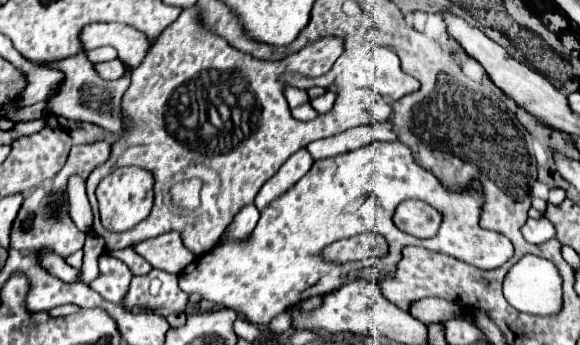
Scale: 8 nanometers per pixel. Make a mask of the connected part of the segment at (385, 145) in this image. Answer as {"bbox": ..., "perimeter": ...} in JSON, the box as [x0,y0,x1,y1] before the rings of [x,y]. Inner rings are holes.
{"bbox":[179,142,513,324],"perimeter":[[[371,142],[359,150],[317,160],[311,166],[311,170],[289,192],[285,192],[281,198],[277,198],[273,204],[269,204],[261,212],[261,218],[253,230],[251,240],[219,244],[211,252],[197,256],[181,272],[179,286],[187,294],[197,292],[205,300],[209,300],[217,306],[235,308],[237,312],[243,312],[247,316],[247,320],[253,324],[269,324],[273,316],[295,306],[297,302],[337,290],[339,286],[343,286],[347,282],[347,272],[353,272],[359,268],[373,268],[375,270],[373,282],[377,284],[377,276],[395,268],[395,264],[401,258],[401,248],[407,244],[449,254],[457,260],[479,266],[479,270],[495,270],[495,268],[501,268],[513,256],[513,244],[497,232],[479,228],[481,206],[483,206],[483,194],[481,194],[479,182],[471,182],[471,186],[467,190],[449,190],[437,176],[433,176],[433,172],[425,170],[423,166],[419,166],[415,162],[413,152],[405,144],[401,144],[401,142]],[[407,198],[423,200],[429,206],[433,206],[437,212],[441,212],[443,222],[441,222],[437,236],[423,240],[423,238],[415,238],[407,232],[401,232],[395,226],[395,222],[393,222],[395,208],[399,202],[403,202]],[[363,232],[377,232],[377,234],[385,236],[385,240],[389,242],[389,254],[385,254],[385,258],[367,258],[361,262],[347,262],[345,266],[341,266],[341,270],[327,270],[327,262],[321,258],[323,248],[337,240],[351,238],[351,236],[357,236]],[[297,284],[303,292],[295,292]]]}

